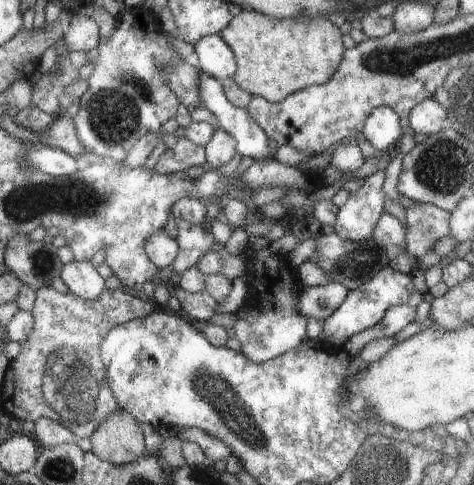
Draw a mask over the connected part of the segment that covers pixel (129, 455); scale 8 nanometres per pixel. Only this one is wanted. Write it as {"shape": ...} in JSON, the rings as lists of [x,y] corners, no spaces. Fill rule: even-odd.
{"shape":[[[121,409],[99,422],[88,439],[91,454],[115,466],[129,464],[146,454],[139,423]]]}

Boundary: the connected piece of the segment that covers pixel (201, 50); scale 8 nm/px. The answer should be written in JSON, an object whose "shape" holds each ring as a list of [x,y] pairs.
{"shape":[[[219,33],[200,38],[193,48],[200,72],[219,80],[233,76],[236,68],[235,59]]]}

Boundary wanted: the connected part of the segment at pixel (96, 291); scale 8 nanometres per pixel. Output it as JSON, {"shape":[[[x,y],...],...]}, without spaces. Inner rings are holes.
{"shape":[[[77,261],[62,264],[59,278],[68,289],[69,293],[83,300],[93,300],[101,294],[105,279],[103,279],[90,261]]]}

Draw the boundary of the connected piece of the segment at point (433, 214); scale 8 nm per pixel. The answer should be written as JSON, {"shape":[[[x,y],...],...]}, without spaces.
{"shape":[[[429,203],[405,208],[405,252],[419,260],[433,248],[434,242],[449,234],[449,212]]]}

